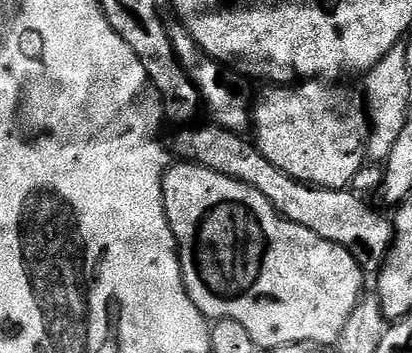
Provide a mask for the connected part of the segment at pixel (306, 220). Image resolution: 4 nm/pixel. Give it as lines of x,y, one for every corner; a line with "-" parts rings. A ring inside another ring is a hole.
204,123
194,127
179,127
175,138
169,141
169,149
180,162
200,165
209,171
217,171
217,175
225,175
229,179
237,179
265,195
269,203
286,221
297,223
301,227
309,227
313,235
321,235
321,239
329,239
329,243
337,243
345,247
357,259
364,274
378,274
391,250
393,225
375,209
370,209
350,188
325,189
321,185
309,185
306,181
298,181
281,167
269,163
262,149
254,140
242,133
225,131
219,125

